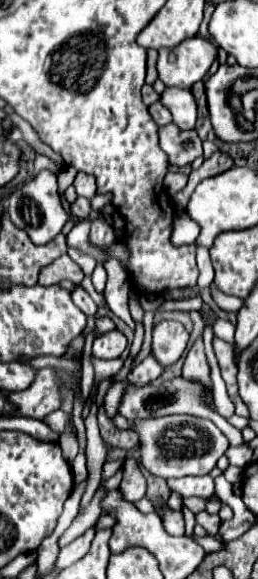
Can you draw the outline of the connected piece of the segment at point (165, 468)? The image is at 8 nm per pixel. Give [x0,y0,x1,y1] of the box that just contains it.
[131,416,229,478]

